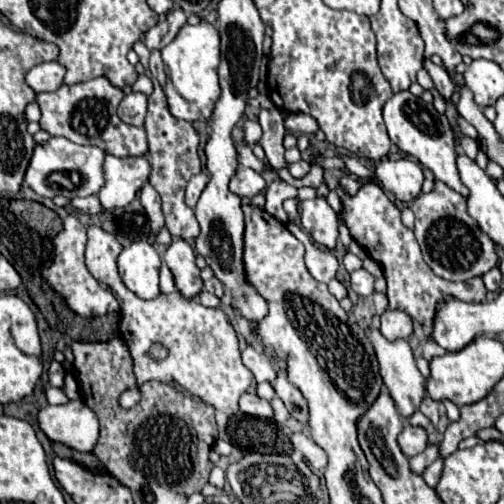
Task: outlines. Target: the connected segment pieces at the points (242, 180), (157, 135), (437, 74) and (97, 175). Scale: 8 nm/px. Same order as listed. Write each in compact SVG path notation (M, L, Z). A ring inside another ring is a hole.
M238 167L236 177L230 181L230 189L232 193L240 195L240 197L254 197L258 193L262 193L266 189L266 181L262 179L260 173L246 169L246 167Z
M146 71L146 75L154 83L154 91L148 97L148 115L146 115L146 133L148 133L148 161L152 165L150 173L150 185L160 193L162 197L162 213L166 217L166 229L172 237L184 237L186 241L192 241L198 237L200 227L194 215L194 209L190 209L184 203L184 187L188 179L196 173L200 173L200 157L198 157L198 135L192 127L192 123L176 119L166 103L166 95L158 83L158 79Z
M430 59L424 61L424 67L428 69L428 73L430 73L430 77L432 77L436 89L440 91L440 95L442 95L446 101L450 101L450 97L452 97L452 93L454 93L454 85L452 85L450 77L444 73L444 69L438 67L438 65L434 65Z
M52 137L50 141L42 143L42 145L36 145L34 149L34 155L32 155L32 161L28 165L28 173L26 173L26 183L42 197L56 197L56 195L64 195L68 199L72 197L86 197L86 195L94 195L100 191L100 185L104 185L104 175L102 175L102 163L104 163L104 157L106 153L100 149L100 147L94 147L94 145L78 145L78 143L72 143L64 137ZM70 171L76 171L80 173L82 177L82 183L80 187L68 191L60 185L56 185L54 181L50 181L48 177L52 173L70 173Z

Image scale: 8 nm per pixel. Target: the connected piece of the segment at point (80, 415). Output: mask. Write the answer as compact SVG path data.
M84 401L48 405L38 413L38 423L50 441L64 443L76 451L92 451L98 443L98 419Z

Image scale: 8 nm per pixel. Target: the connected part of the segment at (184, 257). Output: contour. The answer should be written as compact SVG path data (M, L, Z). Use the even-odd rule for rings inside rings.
M172 239L164 251L164 263L170 267L176 289L184 297L196 297L204 283L200 279L200 269L196 267L196 253L184 239Z

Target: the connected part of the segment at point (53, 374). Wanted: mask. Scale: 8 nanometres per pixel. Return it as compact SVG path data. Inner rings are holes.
M52 361L52 365L50 365L50 369L48 369L48 379L50 379L50 385L52 387L64 387L64 375L66 375L66 371L64 371L64 367L58 363L58 361Z

